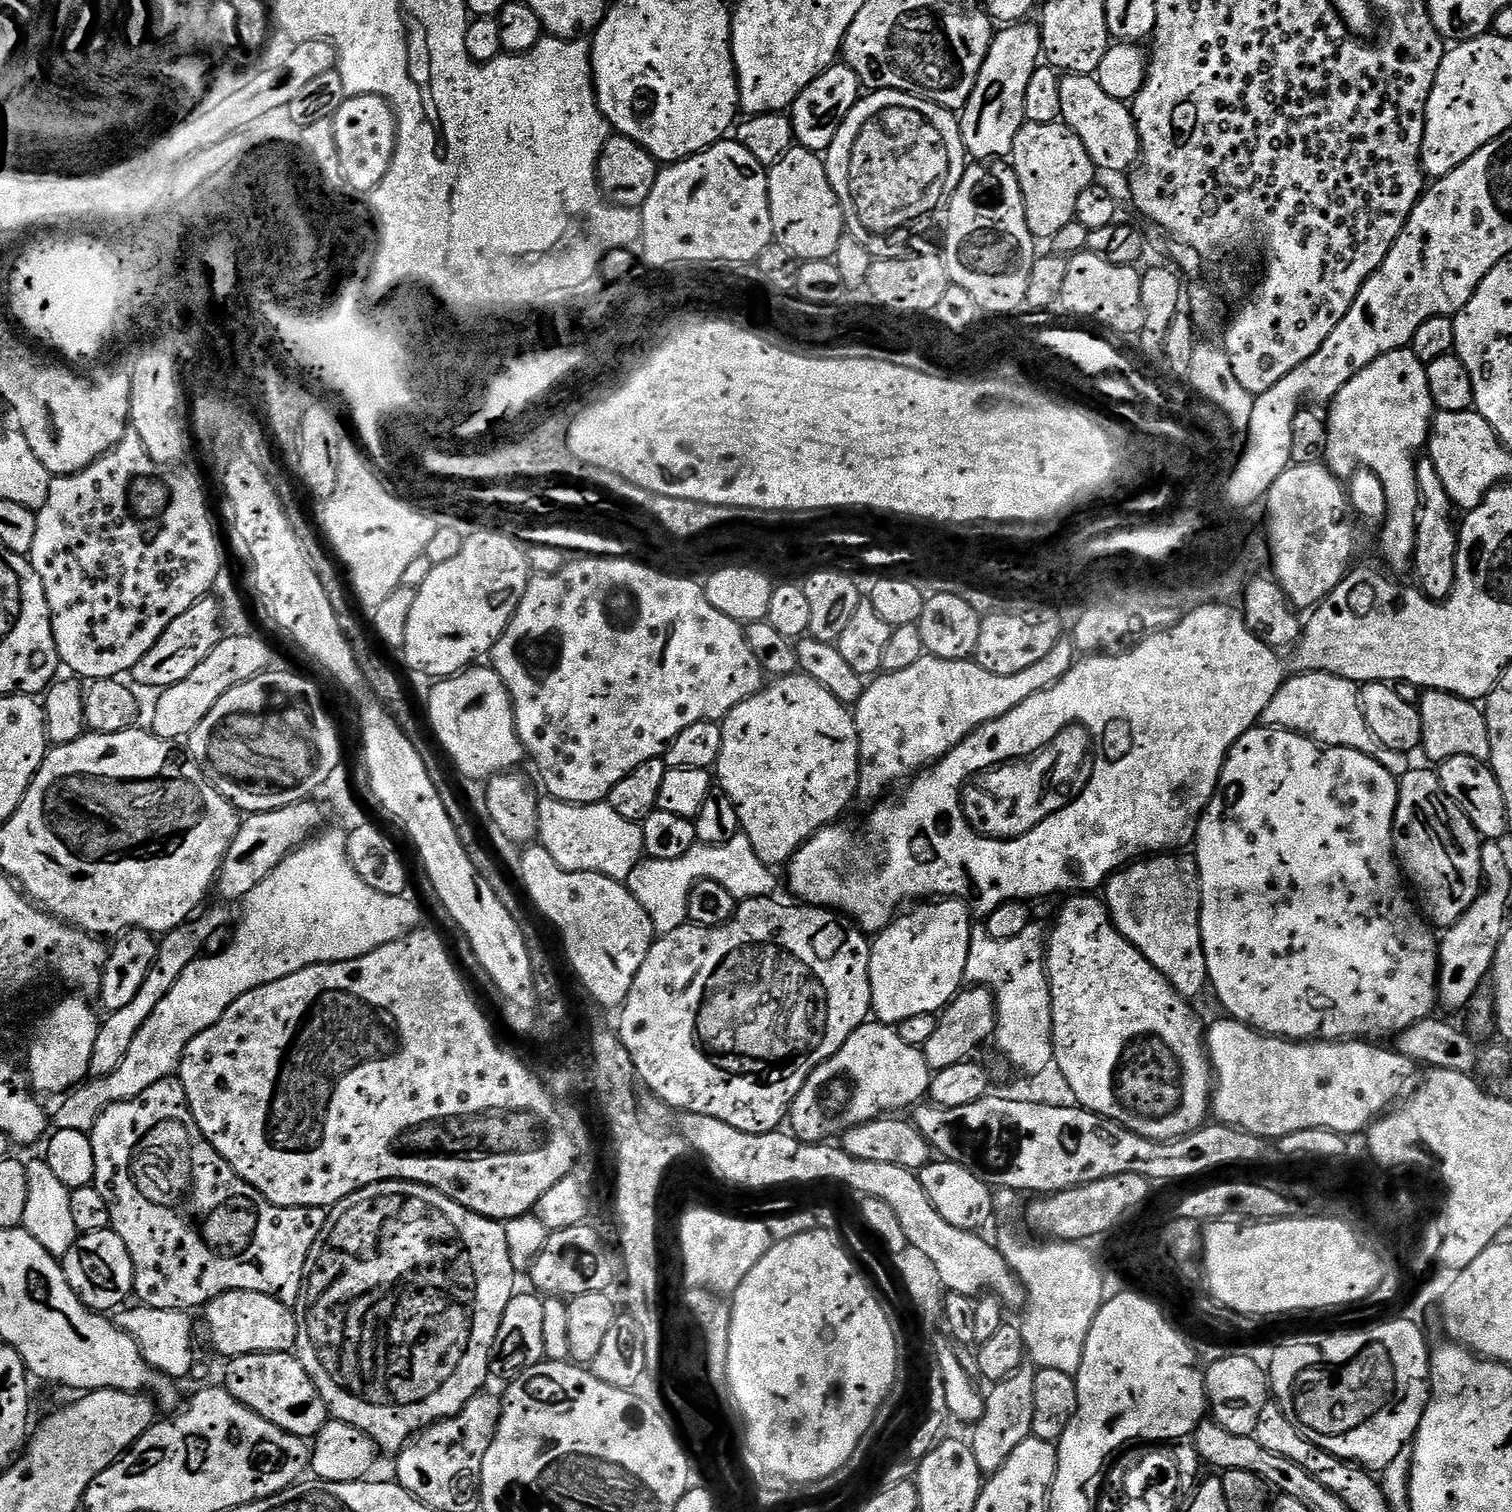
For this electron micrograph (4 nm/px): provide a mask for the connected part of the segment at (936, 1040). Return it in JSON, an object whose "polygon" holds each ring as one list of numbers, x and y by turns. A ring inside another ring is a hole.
{"polygon":[[972,986,961,991,956,999,939,1013,934,1034,930,1034,930,1038,923,1041,922,1051,933,1073,941,1072,969,1059,975,1048,980,1048,987,1040,989,1043,993,1039,995,1031,996,1000,988,989]]}

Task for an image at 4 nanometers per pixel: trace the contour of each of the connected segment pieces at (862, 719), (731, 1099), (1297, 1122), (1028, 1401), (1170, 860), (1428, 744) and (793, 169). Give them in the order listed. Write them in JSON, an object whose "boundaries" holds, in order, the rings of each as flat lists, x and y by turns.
{"boundaries":[[[1061,638,1054,650,1018,674,990,674,975,659,947,660,925,654,906,670,877,675,854,706,860,747,859,799,876,802,887,797,895,784,903,785,931,768,978,726,1002,718,1026,698,1054,686,1077,660,1075,640]],[[767,896,741,900,737,903,732,918,725,924,702,926,686,922,678,930,653,940,650,954,646,954,646,962,642,962,642,970,638,970,634,986,630,986,630,994,619,1009,618,1033,634,1062,639,1083,643,1087,645,1084,662,1103,677,1108,680,1114,693,1112,718,1118,718,1122,726,1122,726,1126,734,1126,734,1130,750,1134,777,1131,783,1125,780,1124,783,1120,785,1123,794,1098,798,1098,798,1090,802,1090,806,1078,810,1078,812,1071,826,1058,833,1056,844,1045,846,1038,850,1038,850,1034,854,1034,854,1030,861,1028,869,1019,872,1012,870,990,872,950,869,937,861,932,849,917,833,909,791,903,779,904,776,898]],[[1223,1019,1209,1023,1206,1028,1206,1047,1214,1077,1211,1115,1221,1124,1229,1124,1268,1142,1319,1128,1337,1132,1345,1138,1352,1138,1355,1132,1363,1133,1372,1127,1373,1120,1385,1115,1405,1095,1408,1079,1418,1072,1418,1065,1397,1052,1395,1047,1379,1048,1376,1045,1379,1043,1364,1038,1285,1040,1282,1036,1267,1036,1237,1020]],[[1031,1363,1020,1365,1013,1376,1000,1380,987,1389,984,1397,984,1413,982,1418,971,1429,970,1443,974,1450,974,1458,978,1461,978,1470,985,1476,993,1476,1014,1454,1022,1442,1032,1435,1034,1426,1034,1378,1037,1369]],[[1152,854,1137,859,1108,877,1102,889,1102,899,1108,905,1108,913,1117,930,1136,947,1141,954,1185,998,1200,996,1209,987,1206,970,1206,954,1202,950,1200,933,1200,871,1192,854]],[[1425,691,1418,707,1421,714,1422,752,1425,752,1433,762,1439,762,1446,758,1478,758,1491,761,1490,734,1486,730,1486,718,1483,711,1473,701,1463,700,1461,696,1455,696,1449,692]],[[793,146,767,173,773,241,786,246,801,262,833,259,846,229,842,206,834,186,830,186,823,159,815,152]]]}

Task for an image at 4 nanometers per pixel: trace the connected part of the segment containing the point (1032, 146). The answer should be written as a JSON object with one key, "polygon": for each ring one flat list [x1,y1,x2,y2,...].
{"polygon":[[1063,122,1024,123,1014,138,1010,163,1022,190,1026,226,1030,226,1030,234,1040,242,1052,241,1062,226,1076,219,1078,197,1098,176,1096,163,1086,154,1082,138]]}

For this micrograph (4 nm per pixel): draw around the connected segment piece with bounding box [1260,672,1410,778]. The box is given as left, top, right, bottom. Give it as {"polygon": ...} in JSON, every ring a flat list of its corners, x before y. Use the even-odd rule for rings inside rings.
{"polygon":[[1301,672,1289,675,1278,694,1270,698,1270,706,1262,710,1260,718,1269,728,1285,728,1297,732,1325,748,1358,750,1374,758,1374,762,1382,762,1382,766,1386,766,1386,770,1390,770,1390,774,1397,778,1410,771,1409,757,1405,753,1387,749,1371,733,1360,705,1360,688,1341,676,1329,672]]}

